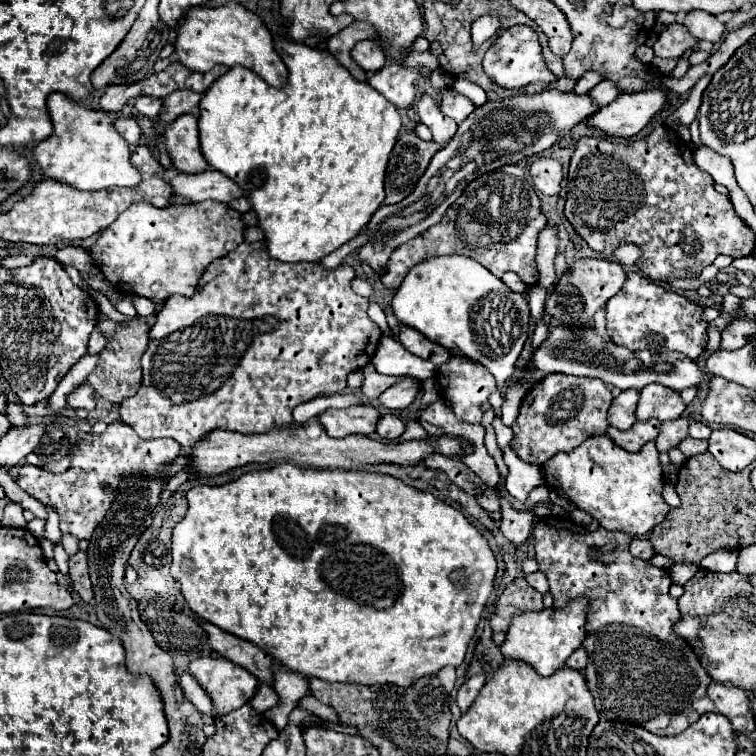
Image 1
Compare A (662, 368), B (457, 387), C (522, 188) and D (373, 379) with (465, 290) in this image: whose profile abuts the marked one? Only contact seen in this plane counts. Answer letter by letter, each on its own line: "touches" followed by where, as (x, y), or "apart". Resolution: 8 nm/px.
A: touches (510, 376)
B: touches (484, 367)
C: touches (445, 255)
D: apart

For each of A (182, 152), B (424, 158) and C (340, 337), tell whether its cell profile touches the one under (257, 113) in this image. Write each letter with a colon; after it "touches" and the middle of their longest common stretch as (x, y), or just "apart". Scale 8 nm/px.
A: touches (200, 144)
B: touches (385, 170)
C: touches (286, 262)

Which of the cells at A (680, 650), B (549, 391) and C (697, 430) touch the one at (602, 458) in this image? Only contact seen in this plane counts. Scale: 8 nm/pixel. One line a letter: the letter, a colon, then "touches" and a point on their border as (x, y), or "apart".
A: touches (616, 530)
B: touches (572, 449)
C: apart

